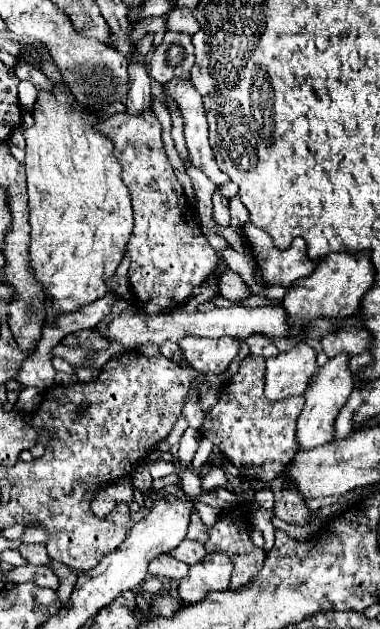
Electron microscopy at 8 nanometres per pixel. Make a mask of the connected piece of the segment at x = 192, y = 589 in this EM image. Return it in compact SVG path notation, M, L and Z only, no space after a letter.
M206 553L206 559L192 565L186 579L180 581L180 599L186 603L198 603L212 591L226 591L230 585L230 575L232 563L228 555Z

